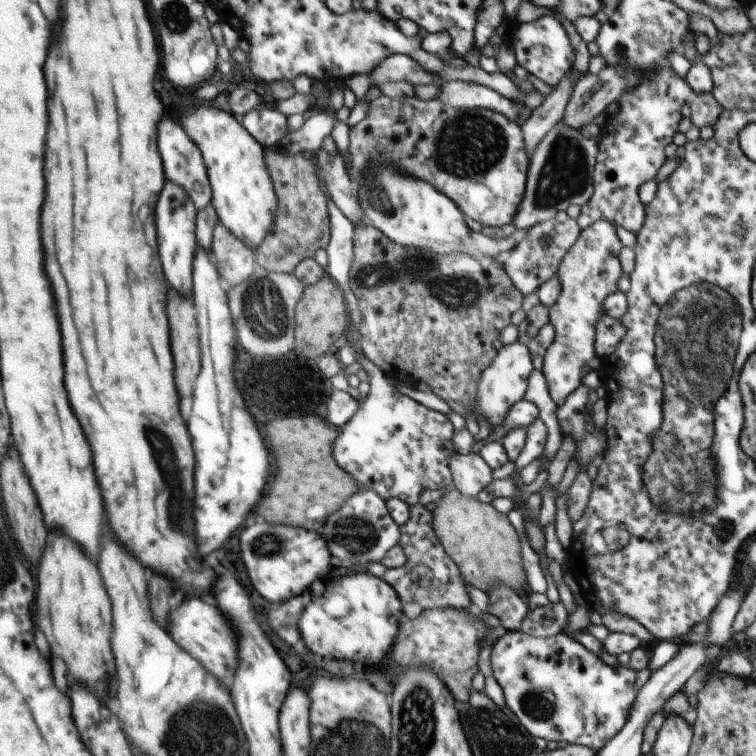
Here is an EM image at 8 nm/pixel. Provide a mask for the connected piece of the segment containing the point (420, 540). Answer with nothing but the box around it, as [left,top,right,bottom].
[381,503,472,610]

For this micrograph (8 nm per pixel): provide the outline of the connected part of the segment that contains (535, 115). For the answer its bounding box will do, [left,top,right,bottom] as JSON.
[521,68,583,156]

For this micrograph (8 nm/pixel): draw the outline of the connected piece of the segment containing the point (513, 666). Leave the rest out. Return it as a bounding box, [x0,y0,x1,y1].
[491,631,651,751]

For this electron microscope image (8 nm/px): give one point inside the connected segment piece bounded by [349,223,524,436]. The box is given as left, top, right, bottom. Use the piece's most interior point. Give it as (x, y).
(420, 312)

